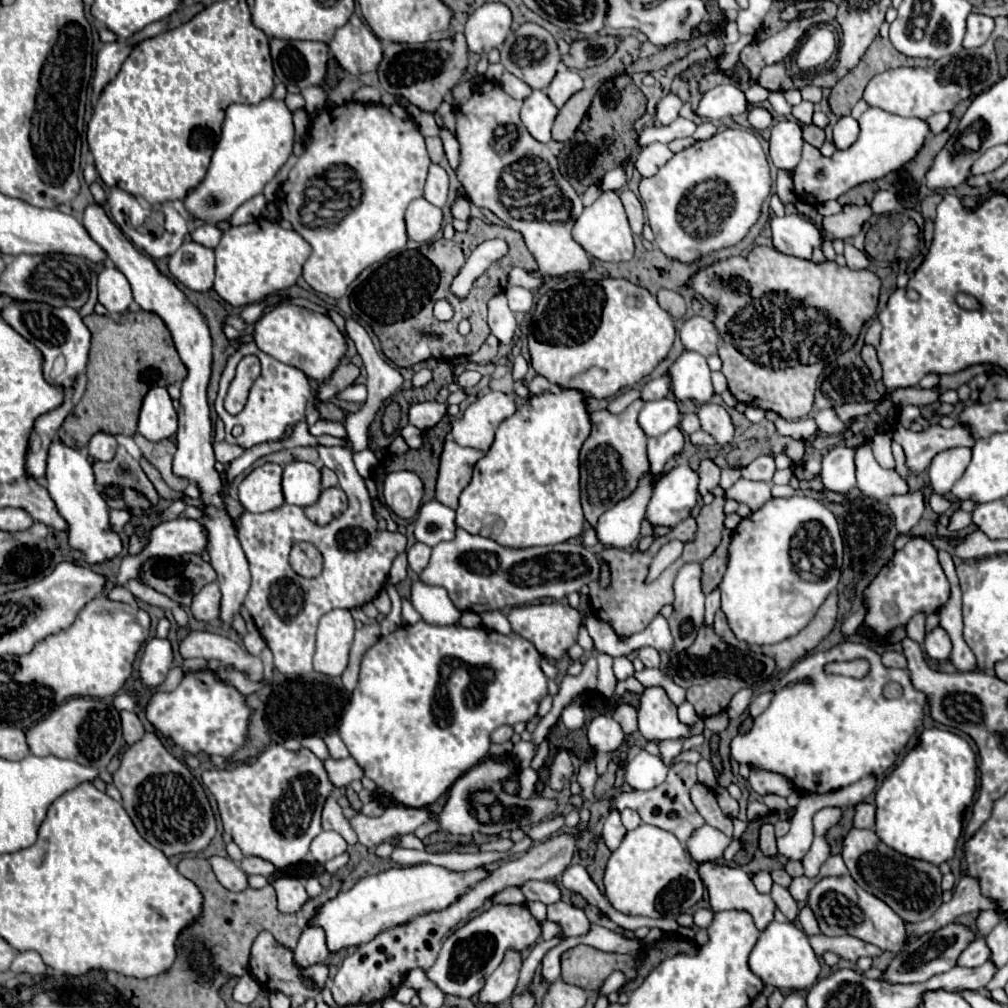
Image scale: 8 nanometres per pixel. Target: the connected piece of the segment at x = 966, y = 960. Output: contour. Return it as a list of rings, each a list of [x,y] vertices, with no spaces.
[[[979,939],[979,941],[973,941],[959,957],[957,965],[963,965],[963,967],[979,967],[985,963],[985,959],[991,957],[991,949],[987,947],[985,939]]]

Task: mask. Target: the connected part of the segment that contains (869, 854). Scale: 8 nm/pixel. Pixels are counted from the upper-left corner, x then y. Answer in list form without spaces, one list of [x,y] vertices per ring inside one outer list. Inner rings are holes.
[[[853,827],[843,839],[843,861],[849,869],[849,875],[855,879],[859,887],[869,891],[871,895],[885,901],[903,921],[921,923],[929,919],[935,909],[939,909],[941,901],[941,871],[933,863],[909,859],[891,847],[883,845],[883,841],[871,829]]]

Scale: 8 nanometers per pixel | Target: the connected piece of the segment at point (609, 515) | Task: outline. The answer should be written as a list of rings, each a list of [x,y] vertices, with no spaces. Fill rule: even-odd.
[[[651,475],[643,477],[639,489],[629,499],[619,501],[619,505],[599,517],[599,523],[595,525],[599,543],[603,543],[605,547],[627,549],[633,541],[639,539],[641,521],[645,519],[645,509],[653,491],[649,481]]]

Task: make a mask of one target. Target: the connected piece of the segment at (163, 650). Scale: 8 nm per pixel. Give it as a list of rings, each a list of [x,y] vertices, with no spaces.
[[[151,639],[145,645],[141,663],[139,663],[139,677],[145,689],[157,689],[167,677],[167,671],[173,663],[171,643],[167,639]]]

